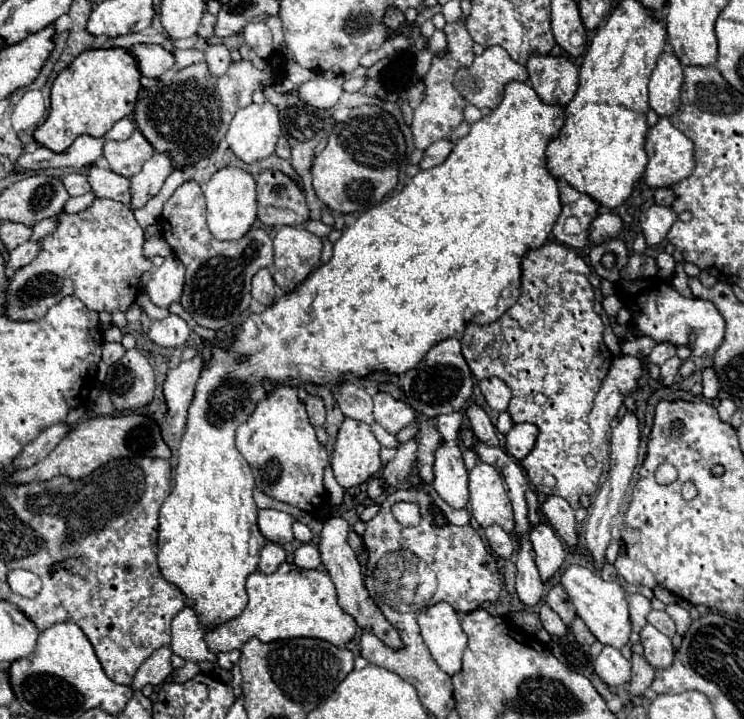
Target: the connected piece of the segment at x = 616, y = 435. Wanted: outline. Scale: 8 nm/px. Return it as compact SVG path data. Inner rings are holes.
M625 413L625 417L619 421L619 425L613 429L613 439L611 439L611 467L609 473L601 485L601 489L595 493L593 503L589 507L589 517L585 519L583 531L585 531L585 543L587 549L593 557L593 565L597 569L601 569L603 561L605 561L605 551L611 543L611 519L619 513L621 507L621 499L629 487L633 469L637 465L637 453L639 453L639 435L641 435L641 427L639 427L639 419L635 413Z

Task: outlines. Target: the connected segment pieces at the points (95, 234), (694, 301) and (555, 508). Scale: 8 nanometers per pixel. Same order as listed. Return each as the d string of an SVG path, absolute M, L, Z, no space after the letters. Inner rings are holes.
M97 199L81 213L59 213L59 227L43 239L37 259L21 267L7 287L7 315L15 321L41 319L49 307L67 295L79 297L91 311L127 311L135 301L141 275L153 269L143 255L145 231L135 221L129 205L113 199Z
M611 239L607 243L599 243L591 249L591 265L595 269L595 273L601 279L607 279L611 283L617 285L617 291L621 295L623 301L629 301L633 305L627 305L631 315L633 315L633 331L637 335L649 335L653 337L657 343L661 341L671 341L675 345L687 345L689 343L689 335L695 335L695 343L693 343L693 355L695 357L713 357L715 351L719 349L719 345L723 343L725 337L725 319L719 313L719 309L705 299L697 299L697 297L683 297L679 295L671 283L659 279L659 277L649 277L649 279L637 279L637 281L621 281L619 271L625 267L627 263L627 249L625 243L619 239ZM605 253L613 253L615 255L615 265L609 269L605 269L601 265L601 257Z
M549 497L543 505L541 511L545 513L549 525L557 531L557 535L571 547L579 543L579 533L577 533L577 521L575 521L575 509L563 499L563 497Z

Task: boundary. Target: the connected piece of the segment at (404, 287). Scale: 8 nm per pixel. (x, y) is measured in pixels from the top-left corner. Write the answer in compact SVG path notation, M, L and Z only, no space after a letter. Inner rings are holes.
M511 81L505 87L505 95L503 95L503 101L499 103L499 107L471 125L469 135L455 143L447 161L443 161L439 167L419 171L397 195L393 195L385 203L379 203L379 205L371 207L369 211L365 211L353 223L353 227L347 227L343 231L343 235L337 239L337 243L333 245L333 257L325 265L321 265L313 273L309 273L307 279L301 281L291 293L277 297L263 313L251 313L249 317L245 317L245 321L241 325L237 325L237 331L231 337L233 347L213 347L211 349L211 357L205 361L205 365L201 369L201 375L199 375L199 381L195 387L195 397L189 407L187 427L185 427L185 433L181 439L179 459L177 459L177 467L175 467L175 471L177 471L175 487L173 487L171 495L165 499L165 503L161 505L159 541L157 541L161 575L169 583L175 583L185 593L185 597L195 599L193 609L197 611L199 621L205 625L205 629L213 629L213 627L241 615L241 611L247 605L245 579L257 569L259 553L261 553L263 545L267 543L267 539L261 535L261 531L257 527L257 511L259 509L253 501L255 479L253 479L249 463L243 459L243 455L235 447L235 429L241 423L245 423L247 417L255 411L257 403L267 397L265 381L299 387L305 383L339 385L341 381L345 381L349 377L365 377L371 371L389 371L395 375L403 375L405 371L413 369L425 357L425 353L439 341L445 341L449 337L461 339L463 331L469 323L487 325L487 323L493 323L495 319L499 319L521 295L521 257L529 249L539 249L545 245L545 241L549 239L549 233L552 232L553 225L561 213L559 187L557 187L557 179L547 169L545 149L547 149L549 141L559 135L559 131L563 127L563 119L565 119L565 111L561 105L545 105L537 97L537 93L531 89L531 85L521 83L521 81Z

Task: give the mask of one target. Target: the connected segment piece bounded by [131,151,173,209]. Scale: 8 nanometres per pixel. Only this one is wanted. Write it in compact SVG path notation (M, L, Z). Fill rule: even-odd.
M155 151L151 159L145 161L143 169L131 177L131 209L143 207L151 197L159 193L165 179L173 171L171 155Z

